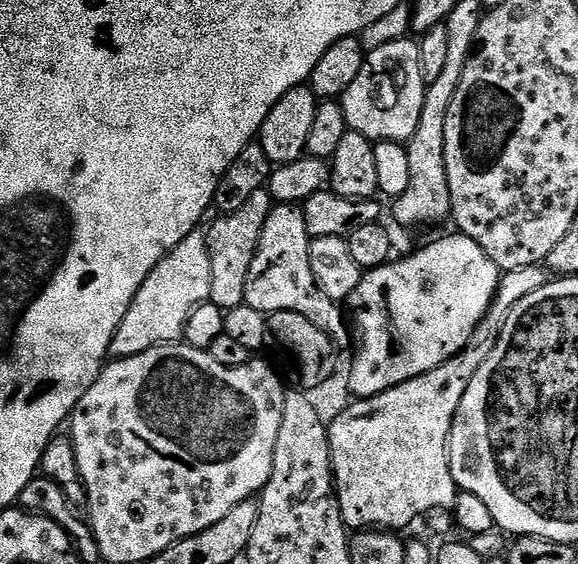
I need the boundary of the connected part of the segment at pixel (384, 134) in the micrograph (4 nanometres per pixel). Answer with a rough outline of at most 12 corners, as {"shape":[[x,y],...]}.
{"shape":[[405,36],[369,51],[340,99],[347,127],[409,143],[427,85]]}

